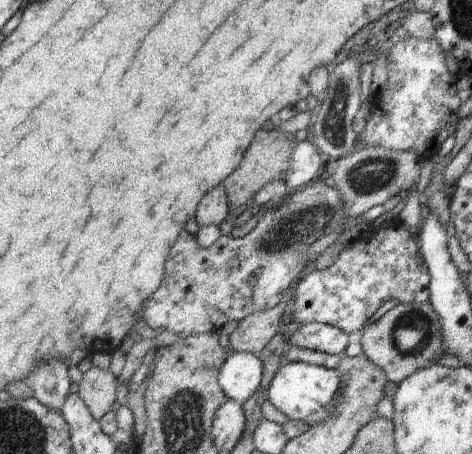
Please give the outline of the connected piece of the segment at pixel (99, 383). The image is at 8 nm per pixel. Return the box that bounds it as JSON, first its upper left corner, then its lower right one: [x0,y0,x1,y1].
[78,366,117,422]

